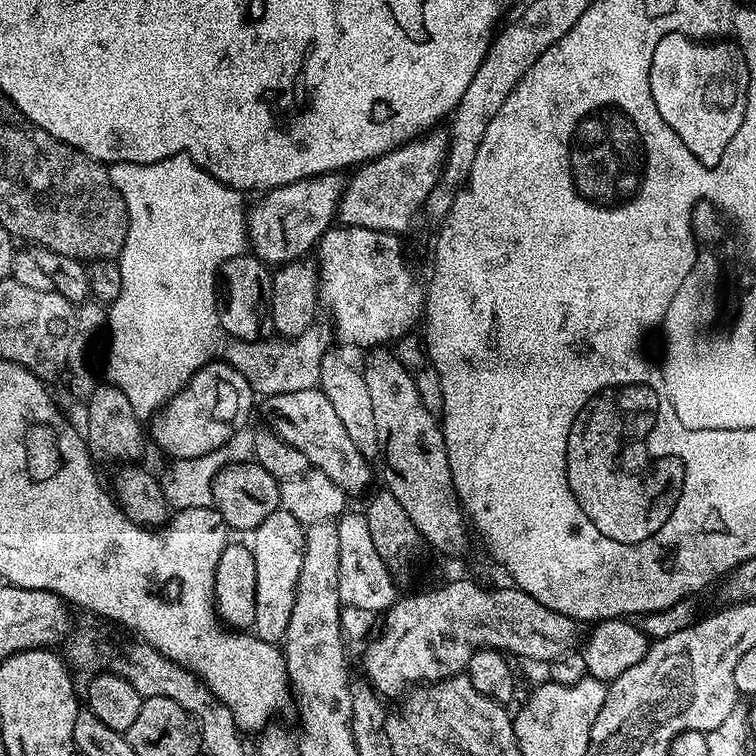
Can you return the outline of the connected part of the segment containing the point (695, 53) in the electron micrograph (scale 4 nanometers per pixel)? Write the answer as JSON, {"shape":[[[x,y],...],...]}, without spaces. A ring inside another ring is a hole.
{"shape":[[[670,40],[657,45],[655,56],[650,87],[655,92],[654,98],[659,100],[659,111],[665,119],[673,119],[675,114],[676,131],[700,160],[712,164],[736,131],[745,103],[747,76],[739,52],[732,43],[715,47],[712,44],[686,45]],[[672,103],[675,111],[672,110]]]}

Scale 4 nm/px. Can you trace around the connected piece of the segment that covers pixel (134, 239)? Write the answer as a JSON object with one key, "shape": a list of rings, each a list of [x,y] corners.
{"shape":[[[183,154],[171,156],[165,160],[159,160],[158,162],[150,162],[149,164],[131,164],[130,162],[110,164],[107,165],[107,170],[110,182],[114,182],[114,186],[122,194],[122,198],[126,202],[126,210],[128,211],[128,233],[126,234],[126,242],[122,246],[118,257],[122,274],[121,293],[118,294],[116,300],[113,301],[107,309],[107,379],[116,388],[120,388],[122,394],[126,394],[126,398],[130,398],[130,406],[134,406],[134,414],[138,414],[142,418],[151,418],[168,403],[170,398],[174,398],[174,394],[178,394],[188,385],[192,375],[194,375],[199,368],[205,368],[205,366],[207,366],[213,357],[215,357],[212,355],[214,355],[216,351],[216,355],[221,351],[222,340],[220,344],[221,327],[220,306],[218,303],[218,277],[220,268],[227,260],[235,256],[245,255],[246,249],[249,247],[248,213],[246,211],[246,203],[244,204],[246,196],[240,189],[232,188],[229,184],[224,184],[218,178],[211,176],[211,174],[200,167],[196,161],[191,160],[189,156]]]}

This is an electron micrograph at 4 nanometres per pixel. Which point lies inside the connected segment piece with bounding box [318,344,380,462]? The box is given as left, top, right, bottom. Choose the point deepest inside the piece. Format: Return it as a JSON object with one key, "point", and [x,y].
{"point":[342,378]}

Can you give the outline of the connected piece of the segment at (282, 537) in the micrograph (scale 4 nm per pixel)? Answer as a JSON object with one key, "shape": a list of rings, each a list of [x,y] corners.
{"shape":[[[284,509],[270,514],[252,531],[250,549],[256,564],[255,622],[252,630],[262,641],[277,645],[288,629],[301,576],[306,536],[305,525]]]}

